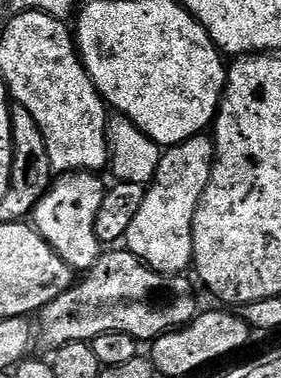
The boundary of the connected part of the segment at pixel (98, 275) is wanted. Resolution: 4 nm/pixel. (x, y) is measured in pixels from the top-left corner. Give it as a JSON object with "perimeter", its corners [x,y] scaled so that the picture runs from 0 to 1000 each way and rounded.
{"perimeter":[[[456,659],[377,661],[320,717],[299,720],[242,770],[196,786],[196,796],[181,796],[139,825],[146,907],[171,923],[199,923],[242,907],[317,907],[367,881],[452,881],[495,902],[541,902],[601,876],[658,865],[708,831],[687,759],[658,735],[655,725],[569,728],[484,685]]]}

